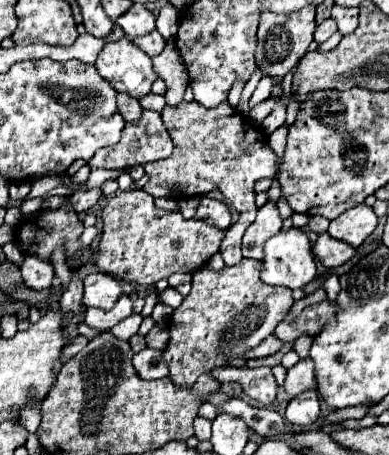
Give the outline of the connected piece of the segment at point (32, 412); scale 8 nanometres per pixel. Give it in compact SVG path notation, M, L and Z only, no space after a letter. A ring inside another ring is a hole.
M26 407L26 411L20 415L20 421L22 421L22 425L28 429L28 433L34 433L34 431L38 429L40 419L42 419L40 407Z

